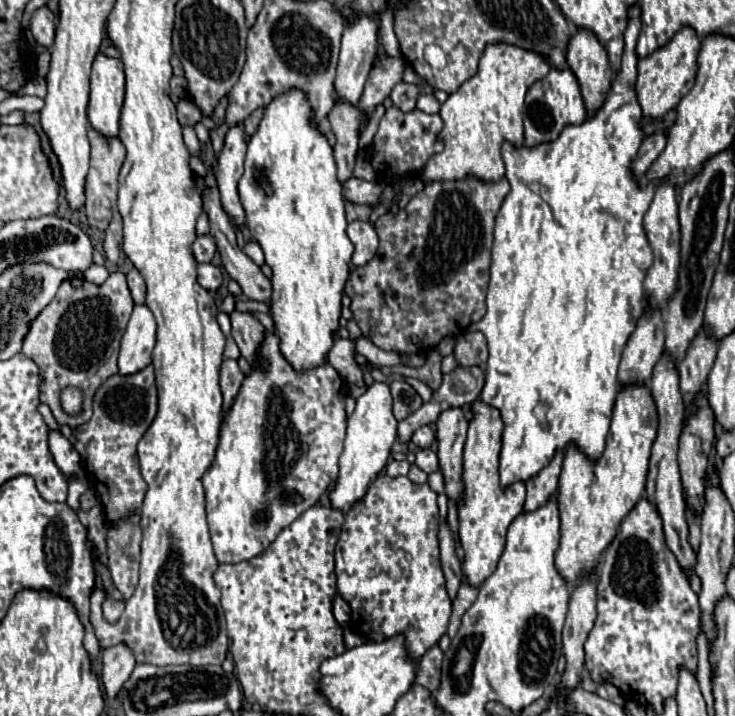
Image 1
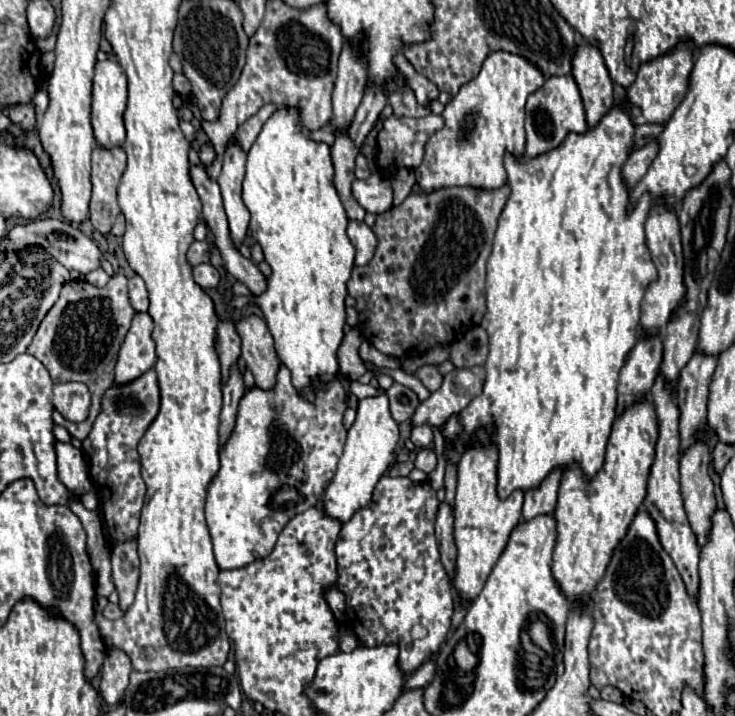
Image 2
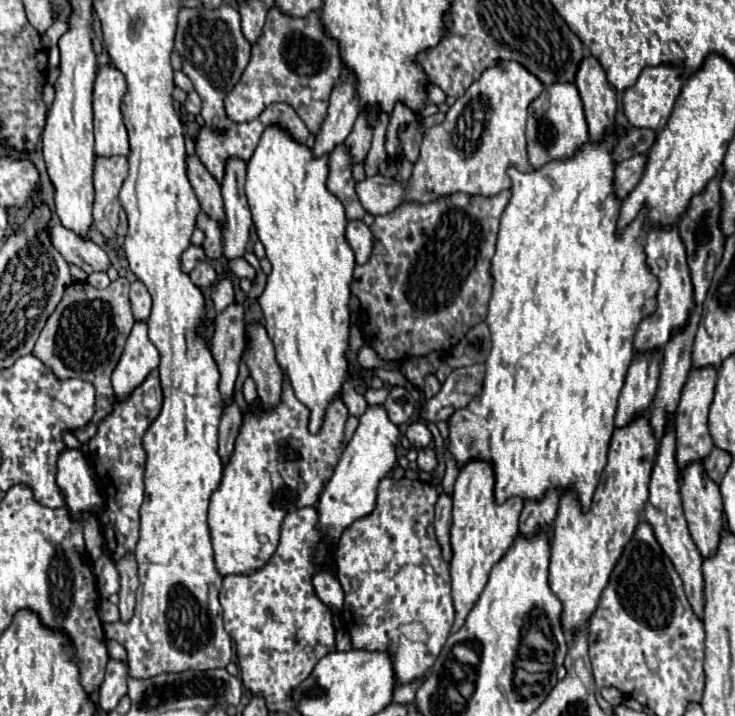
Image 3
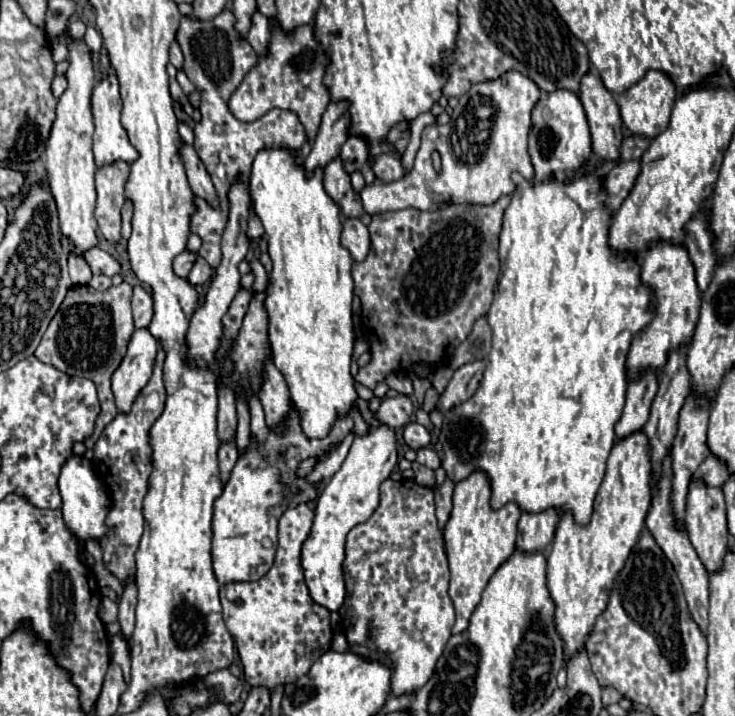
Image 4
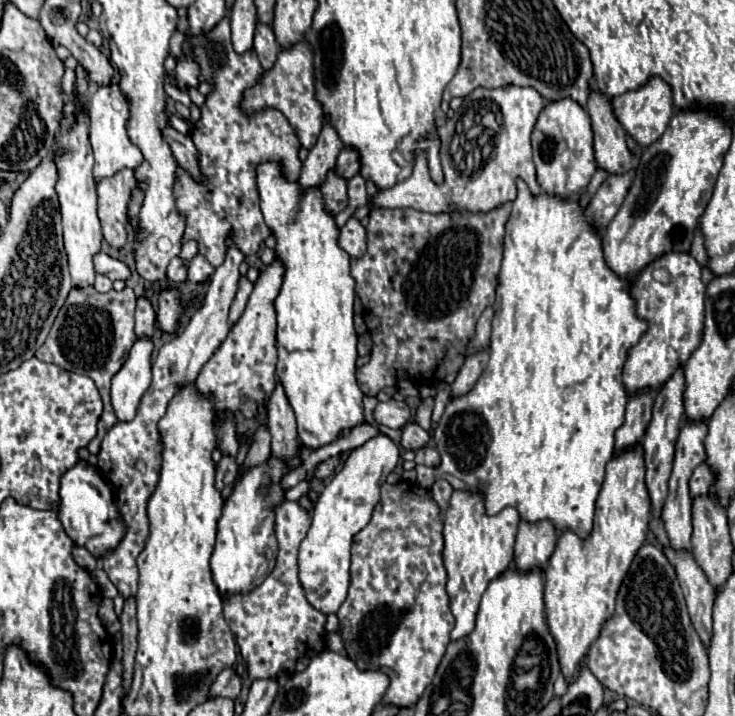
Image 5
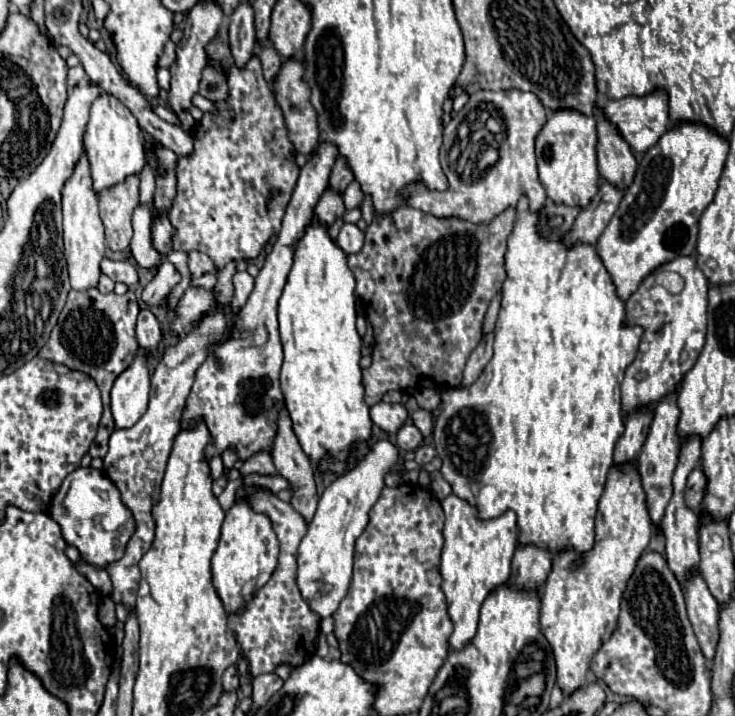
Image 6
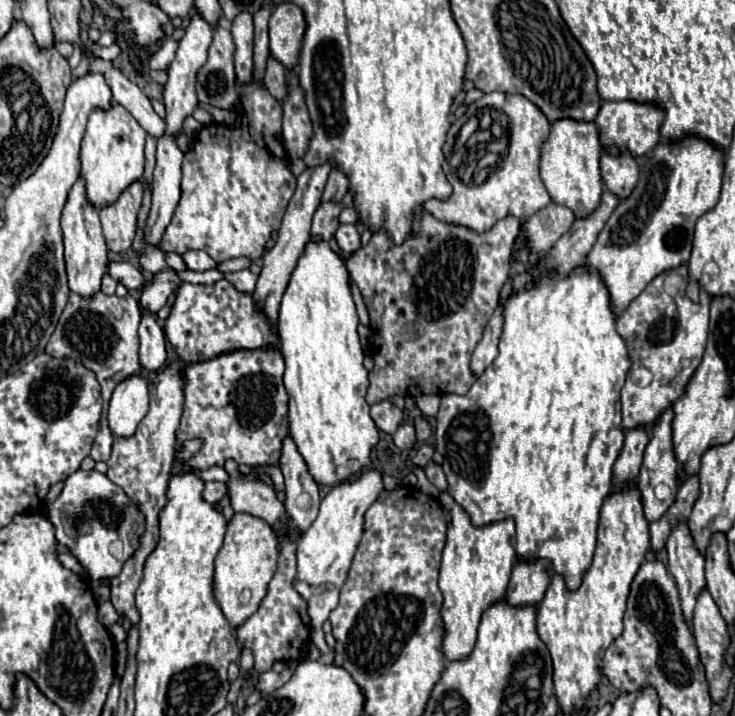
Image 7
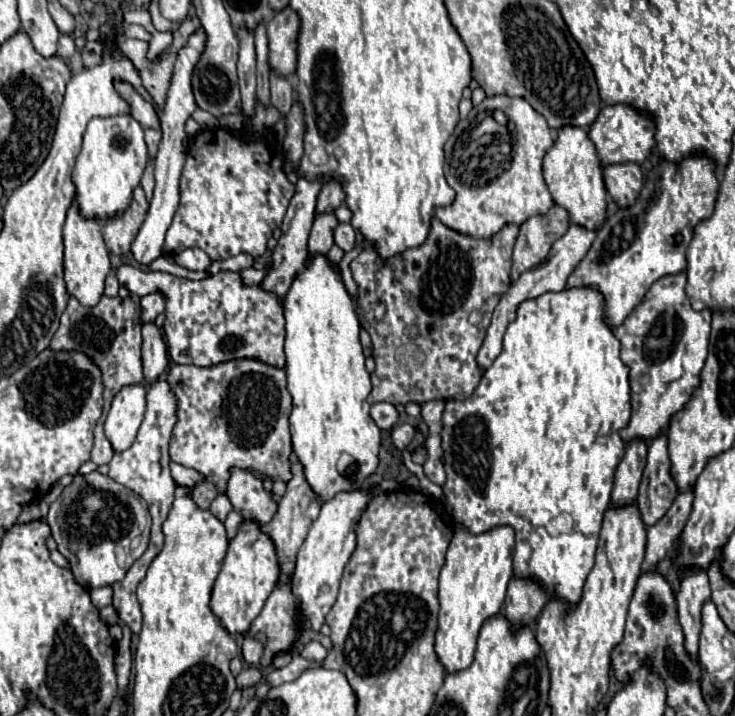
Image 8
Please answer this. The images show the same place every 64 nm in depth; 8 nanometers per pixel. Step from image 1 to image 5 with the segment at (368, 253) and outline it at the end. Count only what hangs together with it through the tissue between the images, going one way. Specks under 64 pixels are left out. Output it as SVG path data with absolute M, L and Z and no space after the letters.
M350 218L350 220L344 224L344 228L340 230L338 244L340 244L340 248L346 250L350 256L360 258L360 256L366 252L366 230L364 230L364 226L362 226L356 218Z

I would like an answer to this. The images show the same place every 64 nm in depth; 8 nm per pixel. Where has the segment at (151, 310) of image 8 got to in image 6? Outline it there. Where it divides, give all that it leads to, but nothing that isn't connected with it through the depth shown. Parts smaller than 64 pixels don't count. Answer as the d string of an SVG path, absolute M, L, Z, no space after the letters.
M164 262L158 272L154 274L154 278L146 284L144 292L142 292L142 302L144 306L148 308L158 308L166 296L170 294L170 290L180 282L180 274L178 270L170 264L170 262Z

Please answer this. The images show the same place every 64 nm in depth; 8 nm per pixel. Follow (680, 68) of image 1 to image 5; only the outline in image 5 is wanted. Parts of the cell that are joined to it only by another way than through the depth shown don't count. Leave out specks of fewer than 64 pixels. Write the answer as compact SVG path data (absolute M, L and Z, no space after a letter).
M652 78L646 86L642 86L640 90L632 90L626 92L622 96L616 96L610 100L612 102L612 110L616 120L624 126L626 134L636 142L636 146L646 148L650 144L654 144L664 130L670 124L670 118L674 116L674 108L672 108L672 90L670 86L660 80L660 78Z

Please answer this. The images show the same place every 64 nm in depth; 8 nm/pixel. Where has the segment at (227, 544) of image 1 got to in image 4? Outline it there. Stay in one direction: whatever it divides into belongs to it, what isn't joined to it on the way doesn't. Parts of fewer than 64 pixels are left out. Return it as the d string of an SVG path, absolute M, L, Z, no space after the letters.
M292 410L290 418L286 420L284 436L270 432L262 446L250 444L248 452L238 458L230 482L224 486L222 496L216 500L212 518L212 568L216 580L222 586L234 582L256 582L272 568L278 548L278 518L286 508L316 498L314 486L310 486L304 478L296 480L294 470L298 468L300 460L308 456L318 456L318 460L324 460L328 456L330 444L344 440L346 434L352 432L352 426L354 424L350 416L340 416L328 438L308 440L300 428L298 412Z

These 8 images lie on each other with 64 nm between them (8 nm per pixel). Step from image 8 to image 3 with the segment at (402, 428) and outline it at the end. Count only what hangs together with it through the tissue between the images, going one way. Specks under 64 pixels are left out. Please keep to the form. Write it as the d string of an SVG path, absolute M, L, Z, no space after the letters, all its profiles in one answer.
M414 422L414 424L408 426L406 438L410 440L412 448L416 448L416 450L426 448L426 446L432 444L432 434L430 434L430 430L428 430L424 424L420 424L420 422Z

